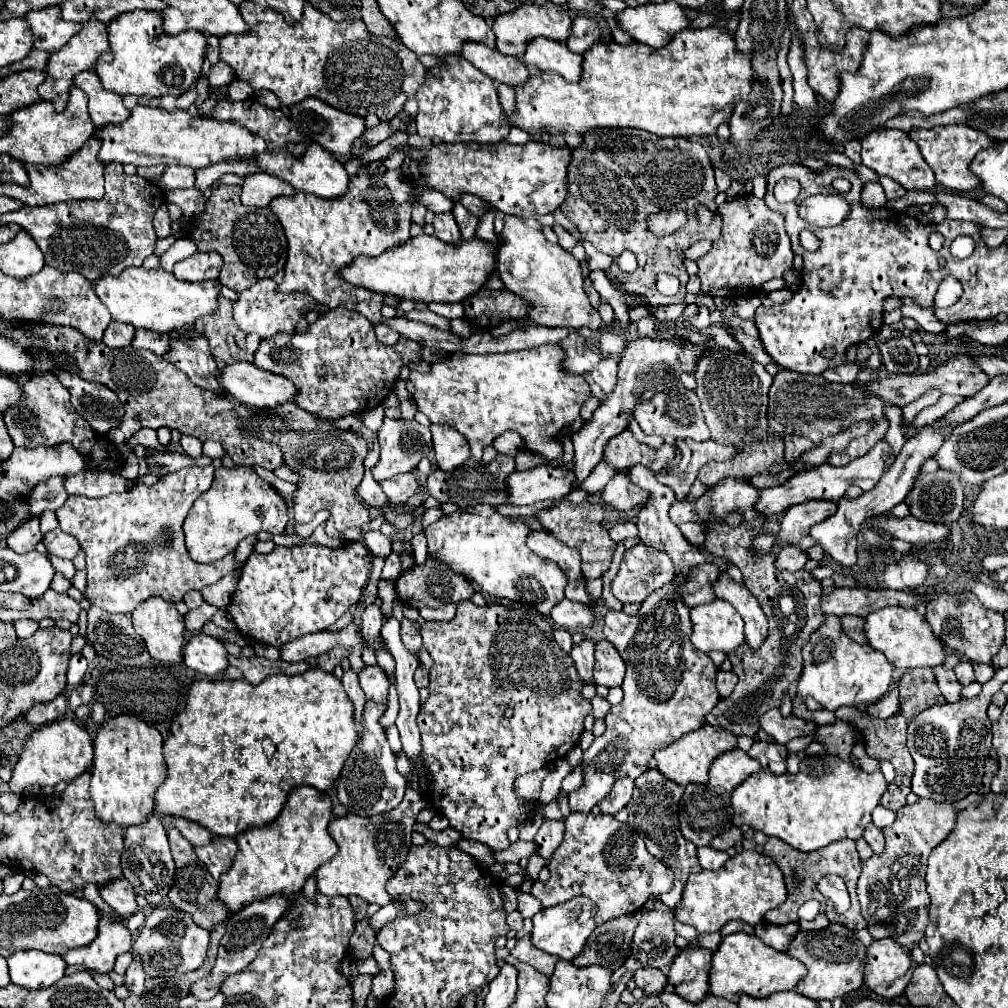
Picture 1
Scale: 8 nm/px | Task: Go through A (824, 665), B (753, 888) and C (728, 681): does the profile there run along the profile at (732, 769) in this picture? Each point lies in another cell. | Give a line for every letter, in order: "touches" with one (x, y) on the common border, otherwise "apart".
A: apart
B: apart
C: apart

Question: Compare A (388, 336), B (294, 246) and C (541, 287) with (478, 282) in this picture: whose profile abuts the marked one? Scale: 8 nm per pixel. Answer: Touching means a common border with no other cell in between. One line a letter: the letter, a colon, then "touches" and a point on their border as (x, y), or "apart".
A: apart
B: touches (370, 256)
C: touches (496, 258)

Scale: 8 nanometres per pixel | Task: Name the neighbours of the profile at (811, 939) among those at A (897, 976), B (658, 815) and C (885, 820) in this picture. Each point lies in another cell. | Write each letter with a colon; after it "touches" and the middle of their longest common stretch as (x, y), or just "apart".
A: touches (864, 967)
B: apart
C: apart

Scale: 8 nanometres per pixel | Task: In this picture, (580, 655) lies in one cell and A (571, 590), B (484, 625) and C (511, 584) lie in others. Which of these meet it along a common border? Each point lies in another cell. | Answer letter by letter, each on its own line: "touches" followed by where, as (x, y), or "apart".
A: apart
B: touches (576, 668)
C: apart

